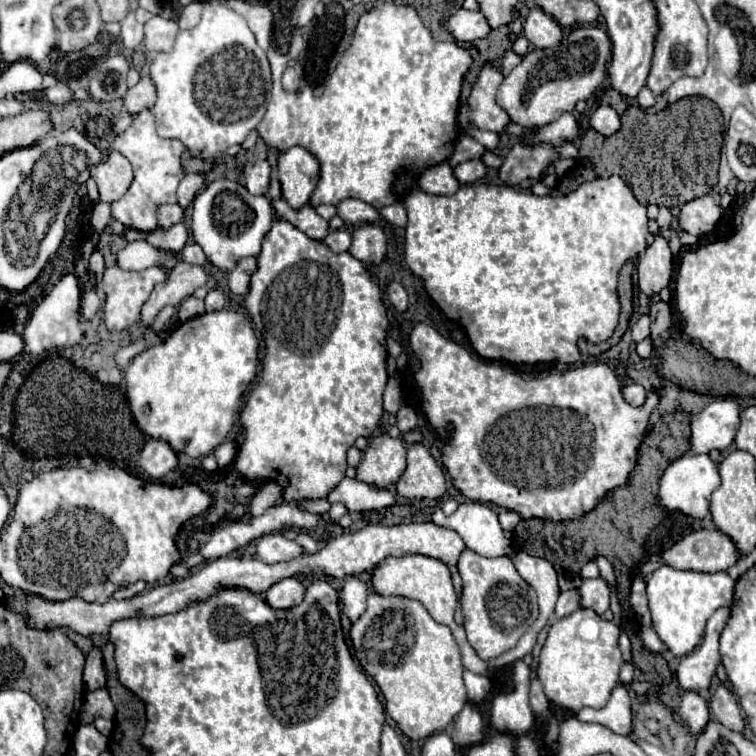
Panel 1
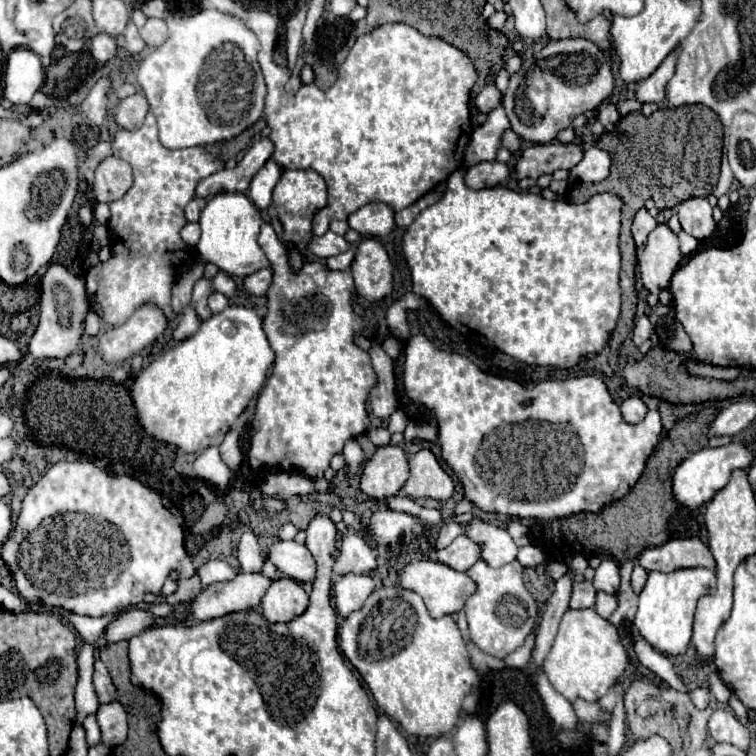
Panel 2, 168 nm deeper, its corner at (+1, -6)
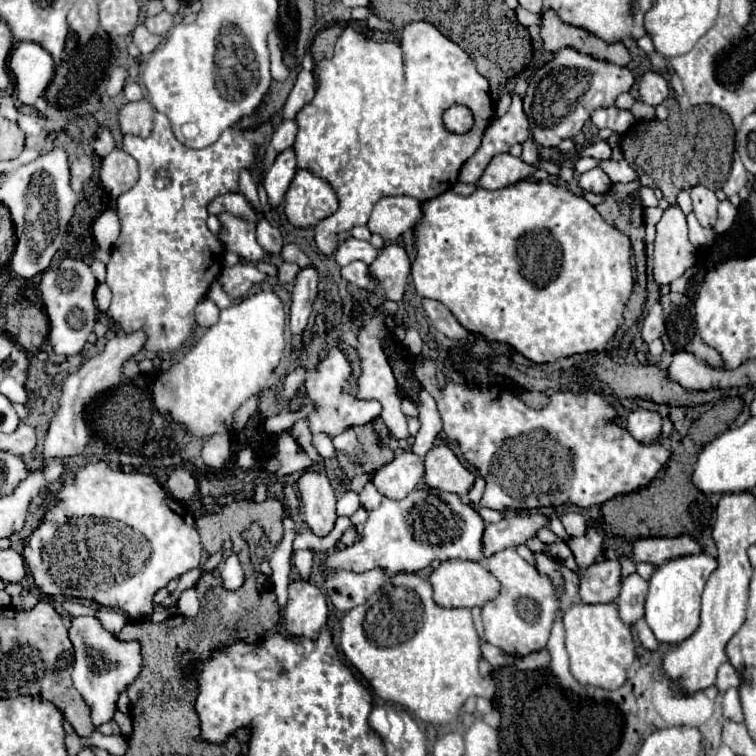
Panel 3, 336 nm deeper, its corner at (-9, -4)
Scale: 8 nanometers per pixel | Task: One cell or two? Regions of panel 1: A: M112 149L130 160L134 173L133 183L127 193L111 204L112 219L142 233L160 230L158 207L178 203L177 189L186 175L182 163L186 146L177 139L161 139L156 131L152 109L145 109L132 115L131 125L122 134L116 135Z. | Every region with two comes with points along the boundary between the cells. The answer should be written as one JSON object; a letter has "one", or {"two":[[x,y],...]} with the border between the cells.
{"A":"one"}

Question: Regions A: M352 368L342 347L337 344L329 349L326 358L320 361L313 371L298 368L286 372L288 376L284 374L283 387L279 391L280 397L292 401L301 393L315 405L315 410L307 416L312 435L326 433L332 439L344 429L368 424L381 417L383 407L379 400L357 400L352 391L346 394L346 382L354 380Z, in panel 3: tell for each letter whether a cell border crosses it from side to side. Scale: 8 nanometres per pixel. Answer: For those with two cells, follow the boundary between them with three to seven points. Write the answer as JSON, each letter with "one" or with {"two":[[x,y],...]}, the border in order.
{"A":"one"}

